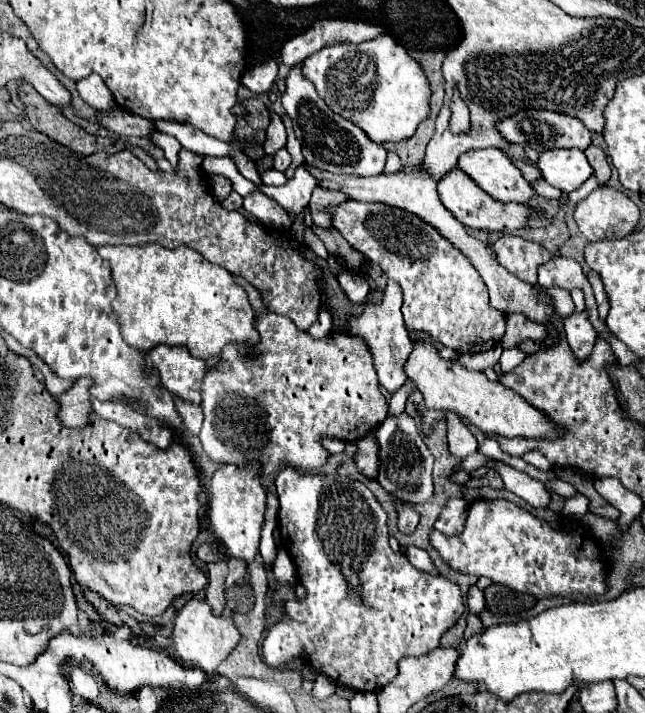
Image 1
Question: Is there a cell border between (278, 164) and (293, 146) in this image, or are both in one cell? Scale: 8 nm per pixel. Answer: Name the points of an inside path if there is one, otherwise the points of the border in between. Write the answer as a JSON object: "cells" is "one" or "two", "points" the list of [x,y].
{"cells":"two","points":[[284,172],[289,168],[292,162],[291,154],[288,152],[287,148],[285,148]]}

